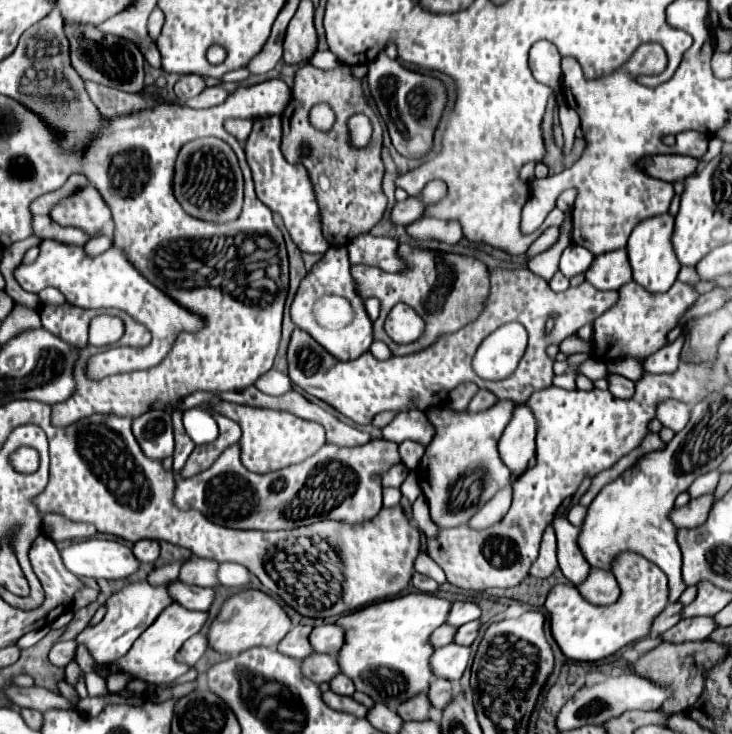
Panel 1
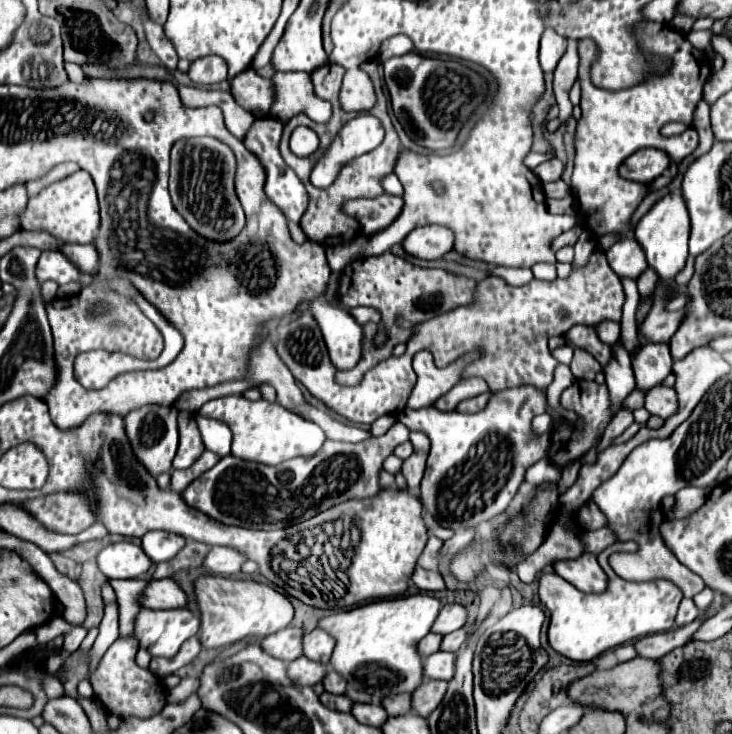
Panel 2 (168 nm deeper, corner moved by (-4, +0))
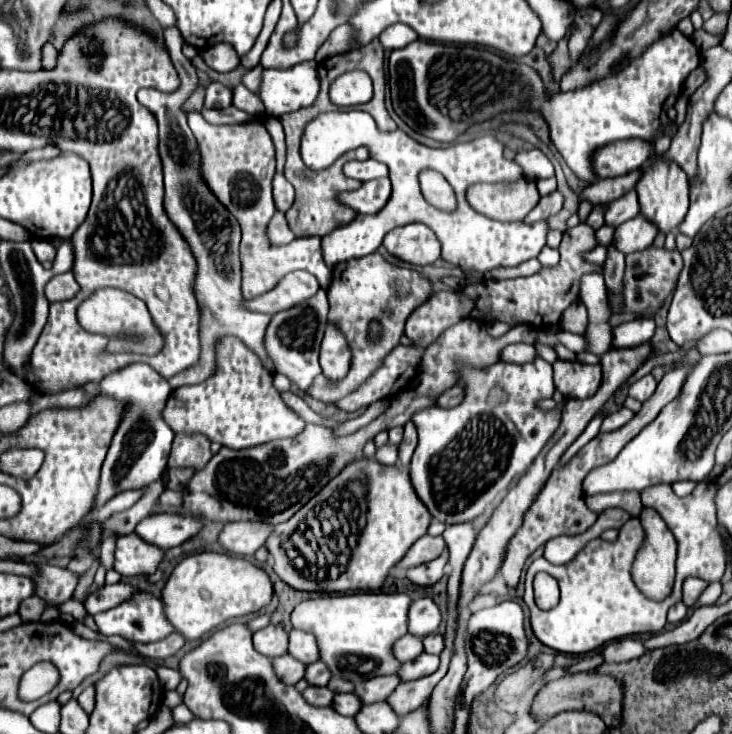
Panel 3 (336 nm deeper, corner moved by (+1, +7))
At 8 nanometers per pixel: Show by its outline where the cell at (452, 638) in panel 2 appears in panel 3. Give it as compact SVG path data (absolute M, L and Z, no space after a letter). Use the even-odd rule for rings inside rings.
M429 634L423 638L423 646L425 646L425 652L429 654L441 654L443 648L445 648L445 638L443 634Z

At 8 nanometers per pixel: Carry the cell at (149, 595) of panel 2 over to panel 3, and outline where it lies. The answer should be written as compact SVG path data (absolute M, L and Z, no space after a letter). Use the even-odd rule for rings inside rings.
M119 582L119 584L113 584L113 586L105 584L105 586L99 590L99 594L97 594L97 592L89 594L89 598L85 600L85 608L87 608L87 612L89 612L91 616L95 616L95 614L99 614L99 612L111 610L111 608L115 608L117 604L129 600L135 592L139 592L139 588L135 588L135 586L127 584L127 582Z

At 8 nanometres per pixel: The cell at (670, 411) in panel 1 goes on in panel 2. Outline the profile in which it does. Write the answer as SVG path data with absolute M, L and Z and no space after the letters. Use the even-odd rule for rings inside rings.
M656 385L656 387L648 389L648 393L644 395L644 407L648 409L650 415L658 415L662 419L674 415L674 409L676 409L674 389L664 387L664 385ZM652 391L654 391L654 395L652 395Z

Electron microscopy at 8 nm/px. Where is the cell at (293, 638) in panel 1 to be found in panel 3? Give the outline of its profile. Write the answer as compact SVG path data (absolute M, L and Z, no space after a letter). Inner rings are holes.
M269 624L263 630L253 634L253 646L257 652L269 658L277 658L281 654L287 654L287 644L289 644L289 634L283 626L279 624Z

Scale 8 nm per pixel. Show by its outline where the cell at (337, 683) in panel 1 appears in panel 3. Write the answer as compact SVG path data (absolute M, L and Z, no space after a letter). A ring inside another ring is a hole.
M321 660L307 666L305 680L307 680L311 686L327 686L327 684L329 684L329 678L331 678L331 672L329 672L329 668L327 668Z

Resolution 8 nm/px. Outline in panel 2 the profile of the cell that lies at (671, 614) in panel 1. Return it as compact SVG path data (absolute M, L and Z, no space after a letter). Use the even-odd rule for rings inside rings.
M682 599L680 609L678 609L678 615L676 615L676 625L678 625L678 627L688 625L688 623L692 623L698 615L700 615L700 611L698 611L698 607L694 605L694 601L692 601L692 599Z

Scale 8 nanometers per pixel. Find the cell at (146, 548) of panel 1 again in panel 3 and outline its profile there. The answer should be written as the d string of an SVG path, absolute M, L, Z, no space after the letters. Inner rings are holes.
M161 514L161 516L147 516L143 518L135 532L149 544L155 544L161 550L175 548L195 536L199 528L203 526L201 520L191 518L191 516L171 516L171 514Z

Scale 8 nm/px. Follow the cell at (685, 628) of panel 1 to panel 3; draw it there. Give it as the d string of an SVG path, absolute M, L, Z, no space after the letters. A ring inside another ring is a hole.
M621 638L615 642L609 642L603 648L605 662L629 662L635 658L641 658L647 652L643 640L637 638Z

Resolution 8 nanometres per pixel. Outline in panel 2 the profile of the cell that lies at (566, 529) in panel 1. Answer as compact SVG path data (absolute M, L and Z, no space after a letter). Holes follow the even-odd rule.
M602 527L600 531L584 531L582 533L582 541L586 543L586 551L588 553L600 553L604 551L608 545L612 545L616 541L616 535L610 533L612 529L608 527Z

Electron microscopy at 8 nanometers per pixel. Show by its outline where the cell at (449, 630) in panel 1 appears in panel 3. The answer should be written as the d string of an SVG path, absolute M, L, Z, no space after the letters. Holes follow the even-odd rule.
M405 634L403 638L399 638L393 646L393 654L397 660L403 660L403 662L409 662L409 660L415 660L421 652L423 652L423 644L421 644L423 638L419 636L413 636L413 634Z

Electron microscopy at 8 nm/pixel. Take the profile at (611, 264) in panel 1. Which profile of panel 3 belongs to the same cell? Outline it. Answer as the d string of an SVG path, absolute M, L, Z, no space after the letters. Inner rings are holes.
M635 216L623 222L621 226L617 226L611 244L627 256L629 252L641 252L649 248L655 236L657 236L657 228L653 228L653 224L649 224L645 218Z

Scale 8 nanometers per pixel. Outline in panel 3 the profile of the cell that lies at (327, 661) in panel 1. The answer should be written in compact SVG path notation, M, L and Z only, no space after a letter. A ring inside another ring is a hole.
M283 654L279 658L273 658L273 668L275 668L275 674L279 680L283 680L285 684L297 684L305 676L307 664L301 664L293 656Z

